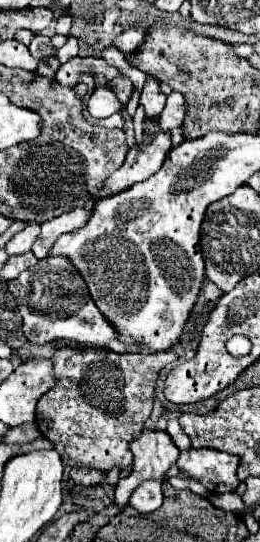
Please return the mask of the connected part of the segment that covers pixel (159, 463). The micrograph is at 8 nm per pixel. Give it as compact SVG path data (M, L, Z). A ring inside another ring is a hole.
M142 431L132 443L134 465L130 477L124 477L116 485L116 505L126 505L130 493L144 481L156 479L166 481L168 469L178 459L178 447L172 443L170 435L164 431Z

